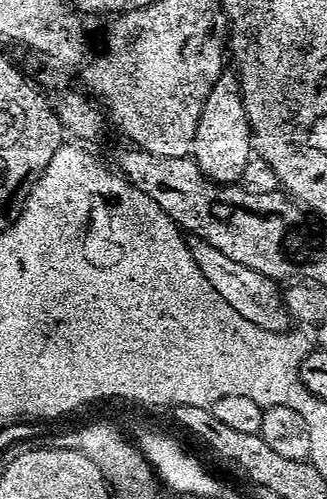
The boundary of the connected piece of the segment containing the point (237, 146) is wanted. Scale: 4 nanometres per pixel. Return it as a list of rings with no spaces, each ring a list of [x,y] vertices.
[[[226,69],[221,72],[219,81],[211,85],[207,101],[203,101],[203,113],[199,117],[197,135],[193,138],[192,158],[196,159],[207,178],[214,179],[216,183],[236,184],[254,151],[245,100],[241,98],[241,80],[232,70]]]

